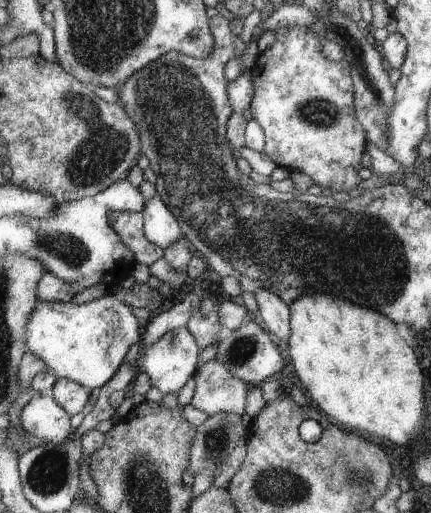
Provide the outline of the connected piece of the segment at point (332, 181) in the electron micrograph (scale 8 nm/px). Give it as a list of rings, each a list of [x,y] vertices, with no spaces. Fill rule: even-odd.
[[[287,26],[287,30],[277,31],[277,42],[263,54],[258,53],[255,58],[255,63],[252,66],[251,74],[253,74],[253,82],[255,82],[255,98],[253,98],[253,104],[251,104],[251,111],[253,118],[263,126],[263,130],[266,136],[266,146],[264,148],[265,154],[277,164],[278,167],[285,168],[289,172],[302,172],[311,176],[313,182],[323,188],[329,190],[333,188],[335,192],[339,190],[353,190],[359,186],[359,182],[363,179],[359,177],[358,171],[361,170],[361,156],[366,151],[368,146],[367,130],[363,126],[361,120],[358,118],[358,111],[355,107],[355,88],[354,88],[354,78],[352,75],[351,64],[347,62],[347,59],[341,62],[333,62],[330,58],[327,58],[326,54],[323,54],[323,44],[325,41],[324,33],[316,27],[312,28],[310,26]]]

